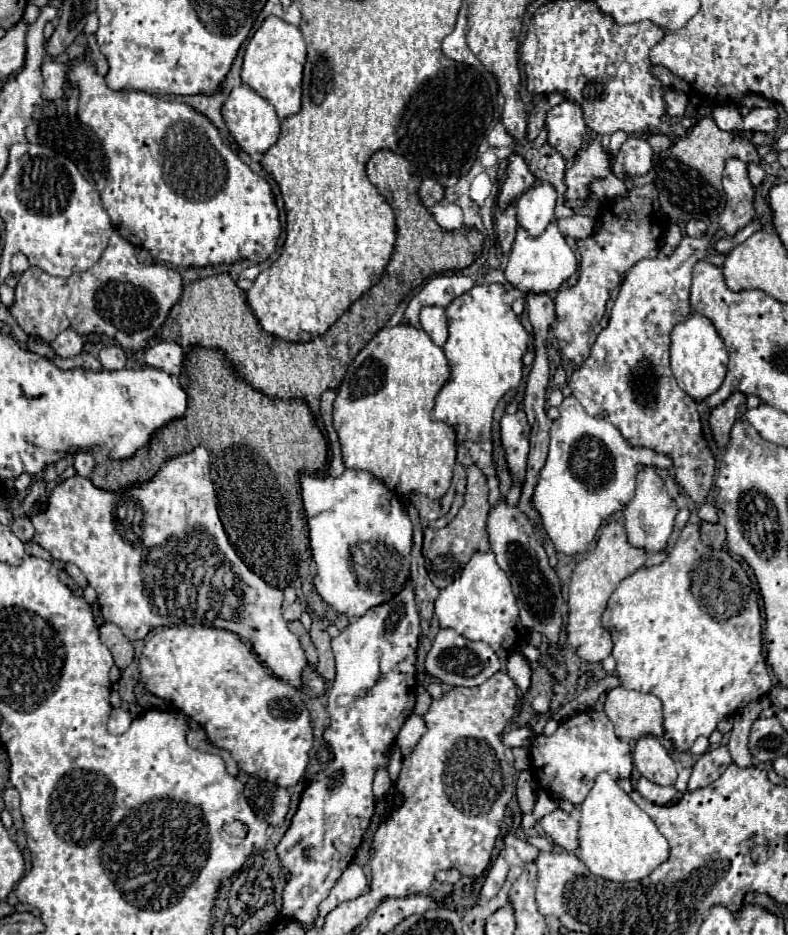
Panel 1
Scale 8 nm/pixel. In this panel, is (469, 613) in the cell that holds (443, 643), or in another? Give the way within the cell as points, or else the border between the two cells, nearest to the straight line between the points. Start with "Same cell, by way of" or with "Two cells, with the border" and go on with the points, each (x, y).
Two cells, with the border (441, 628), (455, 629), (457, 633), (466, 637), (469, 641), (487, 643), (487, 645), (490, 645), (495, 650), (500, 660), (504, 662)

